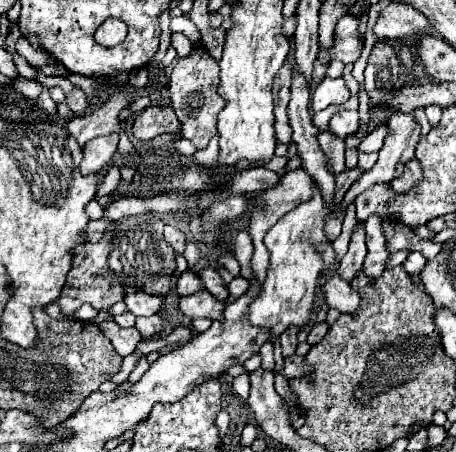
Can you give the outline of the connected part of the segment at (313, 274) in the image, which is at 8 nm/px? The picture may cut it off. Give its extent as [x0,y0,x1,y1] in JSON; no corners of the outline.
[248,186,328,342]

